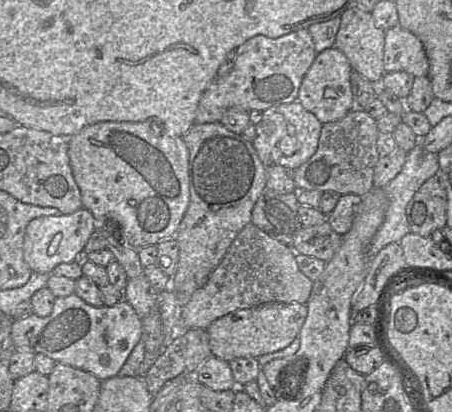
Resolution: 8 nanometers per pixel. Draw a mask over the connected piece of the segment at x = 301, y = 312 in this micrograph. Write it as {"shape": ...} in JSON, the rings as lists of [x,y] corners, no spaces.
{"shape":[[[270,302],[236,310],[206,329],[212,356],[229,362],[236,358],[258,358],[282,350],[298,337],[308,314],[306,304]]]}

